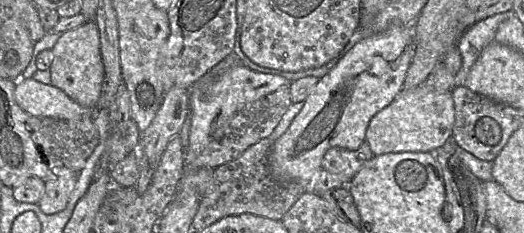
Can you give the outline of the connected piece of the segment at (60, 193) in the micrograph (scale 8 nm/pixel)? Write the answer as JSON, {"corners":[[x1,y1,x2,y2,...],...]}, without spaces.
{"corners":[[53,168,57,176,45,182,45,191,38,205,46,214,55,214,62,211,70,198,77,183,78,173,67,168]]}

